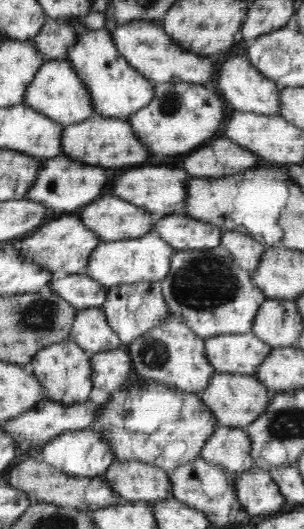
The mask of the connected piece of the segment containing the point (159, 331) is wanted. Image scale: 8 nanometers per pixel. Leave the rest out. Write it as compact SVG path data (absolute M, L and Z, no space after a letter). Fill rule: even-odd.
M179 314L169 315L169 319L165 319L146 336L135 339L127 351L137 375L148 380L155 379L186 394L201 395L209 387L209 379L215 373L205 356L205 341L197 337Z

